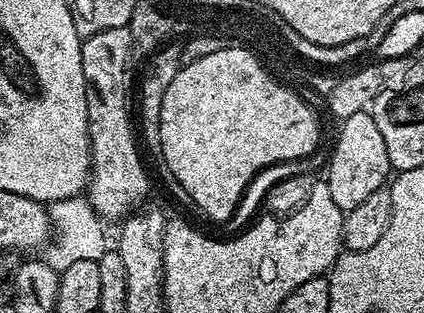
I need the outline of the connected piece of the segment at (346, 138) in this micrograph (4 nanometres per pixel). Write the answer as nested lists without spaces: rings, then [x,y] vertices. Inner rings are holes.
[[[364,111],[342,118],[340,125],[343,126],[339,129],[335,150],[330,150],[329,160],[325,165],[325,180],[329,195],[333,195],[333,203],[337,203],[339,209],[346,211],[369,199],[373,191],[384,188],[393,170],[389,163],[389,151],[385,151],[385,139],[377,123],[373,123],[370,112]]]

